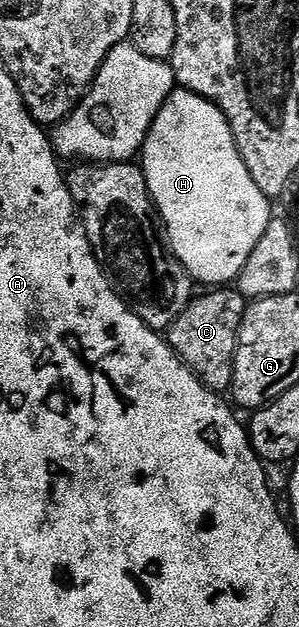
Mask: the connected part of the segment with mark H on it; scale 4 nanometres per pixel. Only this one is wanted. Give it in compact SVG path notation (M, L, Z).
M176 87L171 90L170 95L167 97L167 102L163 104L161 111L155 116L155 122L152 123L141 150L142 157L141 168L151 192L151 200L155 202L158 216L165 226L165 237L169 242L170 252L187 268L187 273L191 276L191 280L200 286L207 285L203 287L227 287L232 283L238 282L241 271L249 259L249 255L253 255L253 247L257 247L257 243L261 243L261 235L265 235L265 227L269 227L269 223L273 219L273 213L271 213L273 201L272 198L261 191L261 187L257 187L257 183L253 179L249 167L243 161L243 156L239 153L235 136L227 122L227 116L219 110L219 106L205 100L201 95Z

